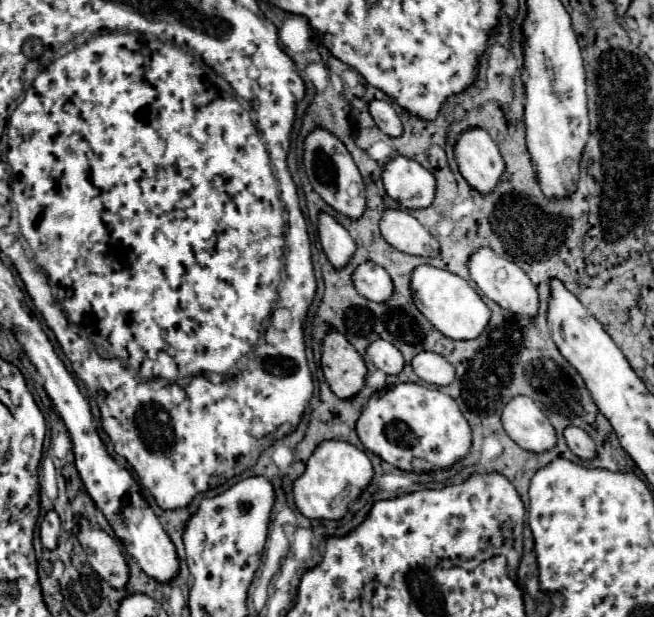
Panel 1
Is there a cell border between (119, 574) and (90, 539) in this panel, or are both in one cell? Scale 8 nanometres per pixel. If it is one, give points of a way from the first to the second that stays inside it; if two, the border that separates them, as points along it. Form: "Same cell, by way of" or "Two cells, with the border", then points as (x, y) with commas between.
Same cell, by way of (112, 553)

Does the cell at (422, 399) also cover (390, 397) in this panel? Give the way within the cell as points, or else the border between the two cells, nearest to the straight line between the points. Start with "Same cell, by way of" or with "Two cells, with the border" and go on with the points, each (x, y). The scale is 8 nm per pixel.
Same cell, by way of (411, 392)

